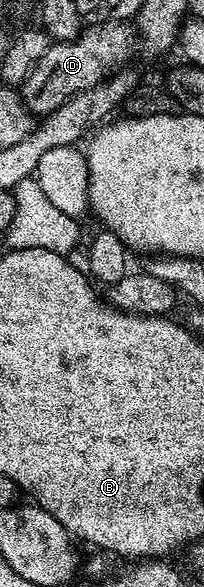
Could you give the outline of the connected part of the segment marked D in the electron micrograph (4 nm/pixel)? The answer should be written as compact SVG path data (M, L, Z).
M110 23L84 28L71 41L57 41L45 51L44 57L21 86L21 96L28 109L35 115L51 113L73 95L101 84L103 80L122 70L135 53L137 29L131 23Z

